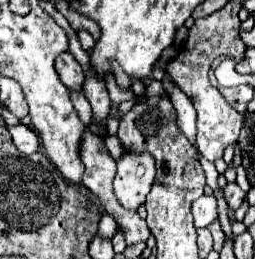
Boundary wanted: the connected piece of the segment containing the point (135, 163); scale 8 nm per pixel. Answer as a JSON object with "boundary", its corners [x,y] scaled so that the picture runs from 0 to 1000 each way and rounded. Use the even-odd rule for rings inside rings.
{"boundary":[[[494,583],[463,614],[463,668],[447,683],[447,753],[494,799],[533,815],[588,745],[588,722],[612,691],[604,614],[580,583],[525,591]]]}

